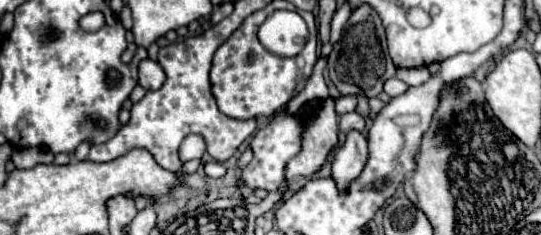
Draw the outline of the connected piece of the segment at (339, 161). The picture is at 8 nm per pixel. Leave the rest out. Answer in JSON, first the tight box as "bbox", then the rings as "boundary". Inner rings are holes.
{"bbox":[333,130,367,190],"boundary":[[[351,130],[343,142],[343,146],[333,156],[333,180],[341,190],[359,176],[363,164],[367,162],[367,140],[361,132]]]}

